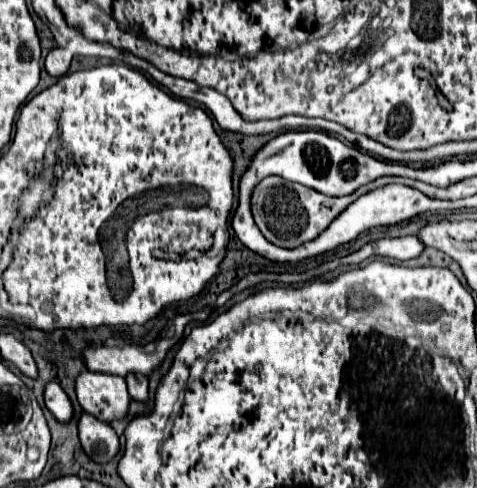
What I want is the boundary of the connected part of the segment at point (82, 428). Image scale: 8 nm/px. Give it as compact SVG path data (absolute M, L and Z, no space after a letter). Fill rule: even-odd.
M82 413L78 419L78 433L84 451L92 461L108 463L118 453L118 437L108 423Z

